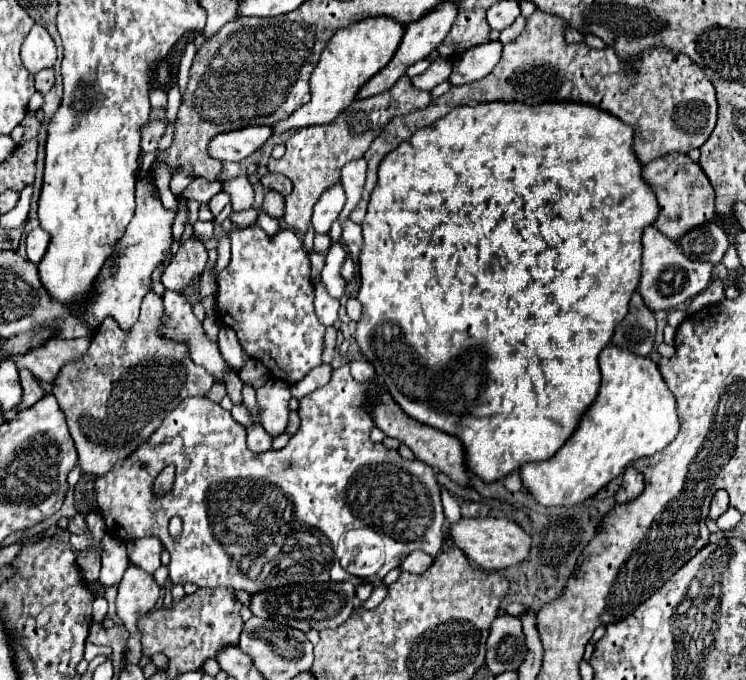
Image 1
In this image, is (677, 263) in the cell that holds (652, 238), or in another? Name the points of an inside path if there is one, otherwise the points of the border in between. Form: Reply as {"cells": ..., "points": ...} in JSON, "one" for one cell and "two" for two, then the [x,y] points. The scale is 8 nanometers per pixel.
{"cells":"one","points":[[664,250]]}

